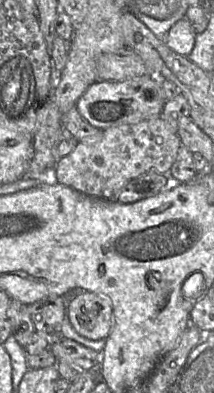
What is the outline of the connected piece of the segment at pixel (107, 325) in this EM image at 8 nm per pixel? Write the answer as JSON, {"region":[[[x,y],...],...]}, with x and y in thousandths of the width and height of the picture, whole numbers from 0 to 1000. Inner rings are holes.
{"region":[[[393,740],[318,766],[313,809],[374,855],[435,868],[491,865],[523,832],[523,781],[477,751]]]}

